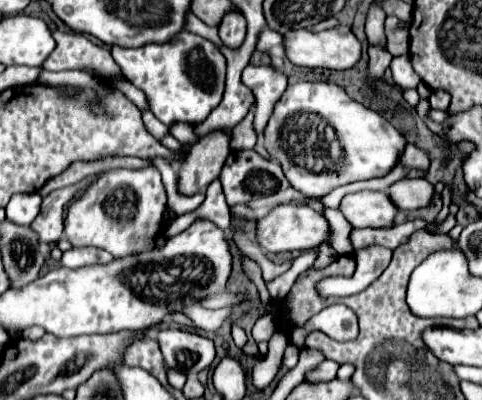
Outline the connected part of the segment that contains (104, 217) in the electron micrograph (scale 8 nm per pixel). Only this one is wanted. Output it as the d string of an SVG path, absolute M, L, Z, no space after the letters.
M155 166L143 170L107 170L83 192L81 198L69 204L65 236L73 246L103 248L113 258L135 256L143 250L151 250L155 246L155 238L167 228L163 220L165 210L167 194Z

